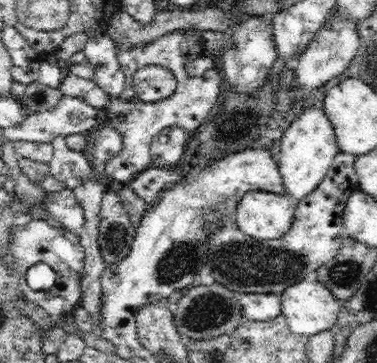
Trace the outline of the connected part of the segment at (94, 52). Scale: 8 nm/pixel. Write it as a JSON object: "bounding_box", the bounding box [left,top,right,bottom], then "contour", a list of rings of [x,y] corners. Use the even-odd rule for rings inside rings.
{"bounding_box":[83,31,125,100],"contour":[[[104,31],[89,35],[83,49],[86,61],[94,65],[94,81],[114,100],[125,89],[125,73],[120,67],[114,40]]]}

